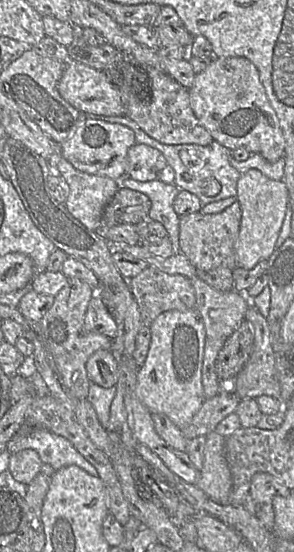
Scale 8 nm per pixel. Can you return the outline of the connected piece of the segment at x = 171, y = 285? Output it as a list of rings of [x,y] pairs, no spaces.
[[[148,266],[128,282],[144,326],[150,326],[165,311],[195,308],[193,285],[183,275],[167,274]]]

